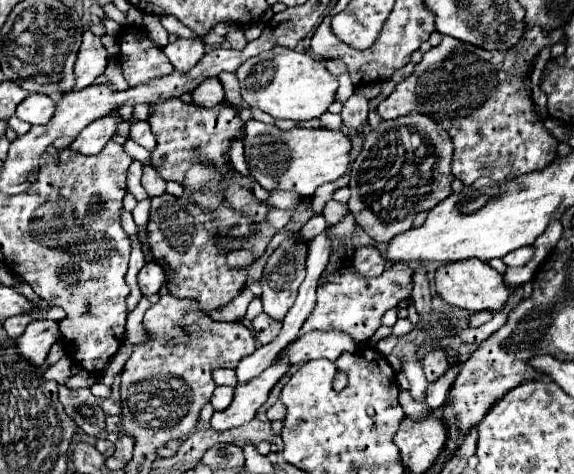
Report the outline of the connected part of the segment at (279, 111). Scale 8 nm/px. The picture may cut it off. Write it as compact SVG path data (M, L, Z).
M276 46L274 50L262 52L254 58L248 58L238 70L236 76L242 86L242 98L250 108L260 108L272 118L290 118L290 120L312 120L328 112L338 90L338 80L326 70L326 66L302 52Z

